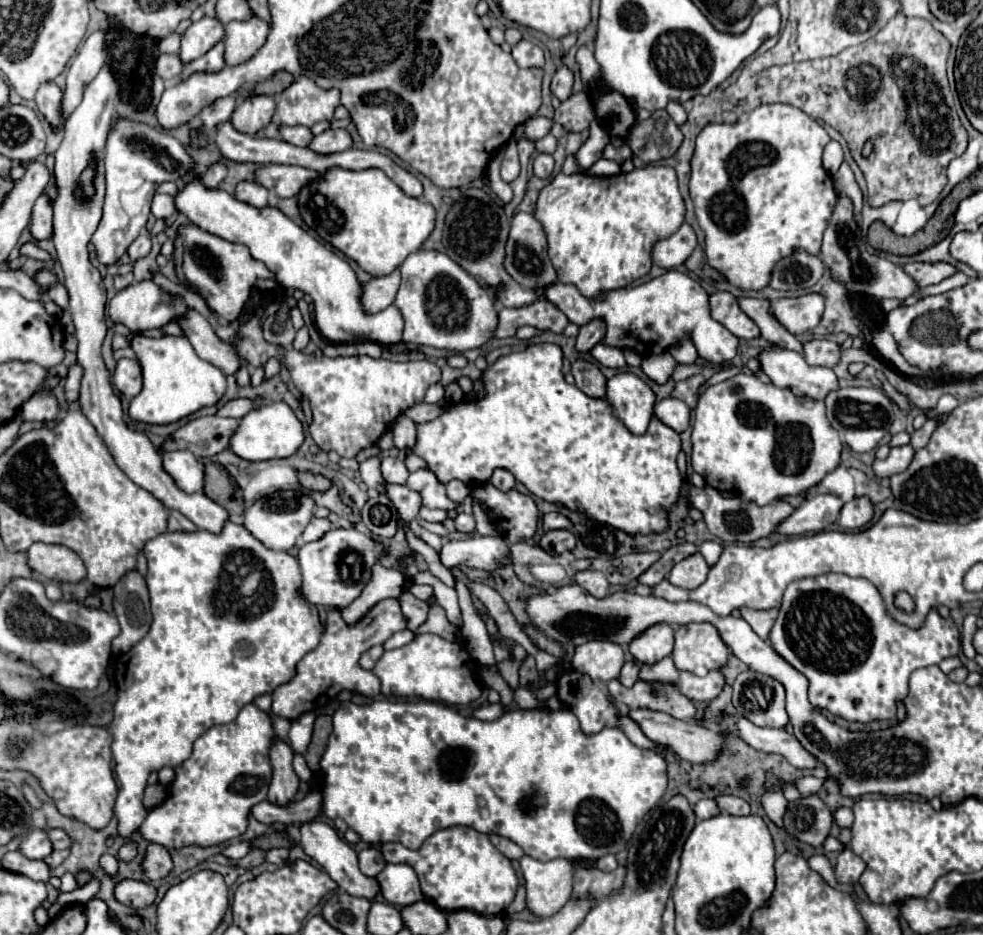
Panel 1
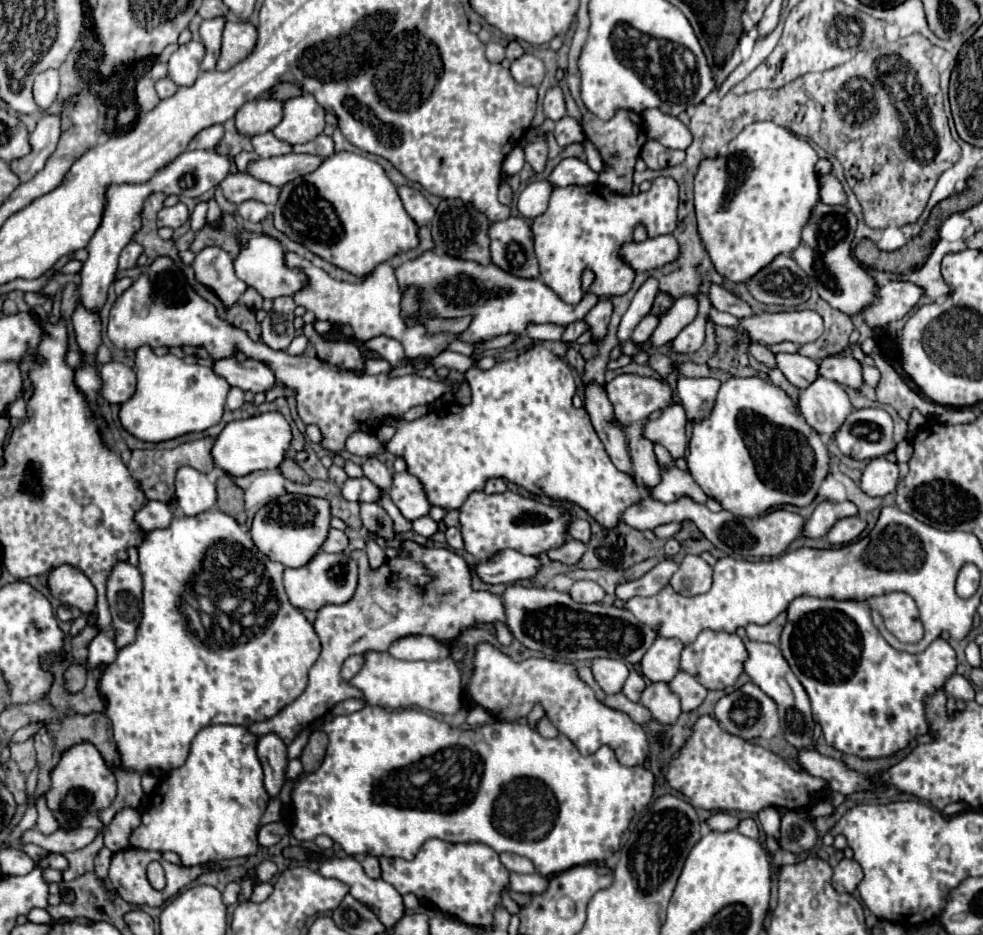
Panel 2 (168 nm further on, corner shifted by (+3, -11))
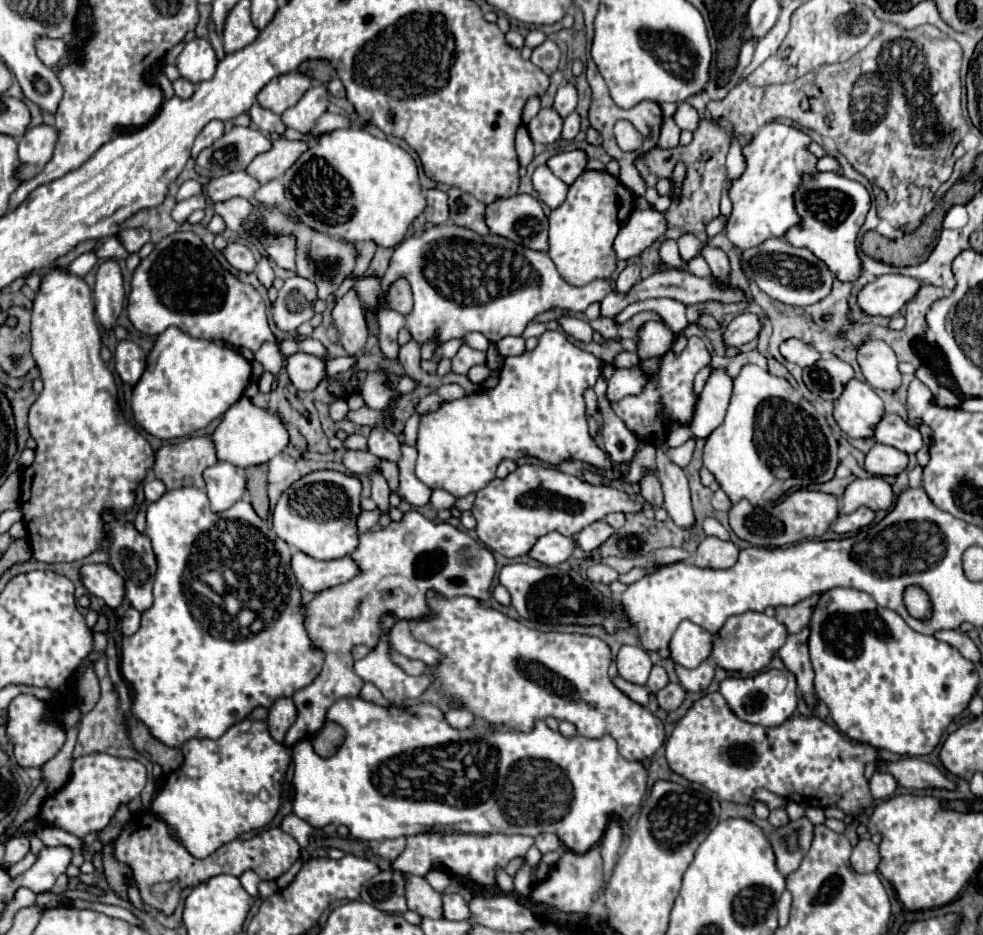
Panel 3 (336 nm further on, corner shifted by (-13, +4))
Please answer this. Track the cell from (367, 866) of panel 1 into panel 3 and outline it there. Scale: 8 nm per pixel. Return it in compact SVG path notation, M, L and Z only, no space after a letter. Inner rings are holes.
M398 837L398 839L386 839L380 843L378 847L378 855L388 859L388 861L394 861L406 847L406 837Z

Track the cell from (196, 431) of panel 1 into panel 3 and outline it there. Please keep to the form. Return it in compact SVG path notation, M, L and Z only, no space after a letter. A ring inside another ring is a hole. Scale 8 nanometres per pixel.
M200 435L176 445L162 445L156 451L156 463L152 471L156 479L160 479L168 489L204 489L202 471L208 465L214 465L216 461L218 459L212 437Z

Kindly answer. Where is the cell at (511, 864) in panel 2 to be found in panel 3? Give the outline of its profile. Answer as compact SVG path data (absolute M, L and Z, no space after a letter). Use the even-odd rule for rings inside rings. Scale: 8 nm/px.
M542 833L542 835L538 835L536 839L534 839L534 845L538 847L538 851L544 855L544 853L550 853L550 851L558 851L562 845L560 845L560 841L558 841L558 837L556 835L552 835L552 833Z

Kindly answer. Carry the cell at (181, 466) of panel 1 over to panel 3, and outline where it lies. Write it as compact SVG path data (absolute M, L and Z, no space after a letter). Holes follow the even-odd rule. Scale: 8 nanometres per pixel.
M218 461L216 465L204 469L204 481L210 509L214 513L226 511L238 499L246 497L246 477L240 475L232 463Z

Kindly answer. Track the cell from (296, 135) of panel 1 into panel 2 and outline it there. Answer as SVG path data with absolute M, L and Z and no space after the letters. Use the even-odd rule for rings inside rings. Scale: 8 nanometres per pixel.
M272 132L252 136L250 140L252 140L252 146L254 146L254 152L260 158L272 158L272 156L282 156L282 154L292 152L292 146L282 142L282 140L278 140Z

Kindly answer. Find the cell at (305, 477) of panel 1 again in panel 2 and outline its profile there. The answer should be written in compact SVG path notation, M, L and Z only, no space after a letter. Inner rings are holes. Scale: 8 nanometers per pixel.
M286 458L286 460L280 464L280 472L282 472L288 480L292 480L292 482L300 482L300 484L306 484L306 482L308 482L306 472L304 472L294 460L290 460L290 458Z

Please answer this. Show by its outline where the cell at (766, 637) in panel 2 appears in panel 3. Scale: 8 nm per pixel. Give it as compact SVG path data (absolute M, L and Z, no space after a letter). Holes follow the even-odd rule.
M812 595L792 607L776 607L774 617L786 627L788 633L798 633L800 629L804 629L808 625L816 601L818 601L818 595Z

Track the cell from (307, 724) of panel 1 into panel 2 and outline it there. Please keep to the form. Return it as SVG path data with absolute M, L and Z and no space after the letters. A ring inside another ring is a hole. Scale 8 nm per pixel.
M364 706L362 710L348 714L348 716L334 716L332 720L322 720L320 724L314 724L310 730L324 730L328 736L328 750L326 750L326 758L322 762L322 766L312 772L312 774L302 774L302 764L300 760L290 760L288 762L288 770L286 776L294 782L292 792L290 792L290 800L294 804L294 822L290 826L290 832L296 840L314 840L320 834L330 836L334 842L338 842L342 846L342 850L348 856L358 856L358 854L370 854L370 856L386 856L386 858L404 858L404 860L412 860L418 852L418 848L430 840L430 838L438 838L438 840L446 840L446 842L462 842L462 844L470 844L470 842L480 842L490 846L496 852L512 852L512 854L520 854L526 856L534 862L536 872L542 876L552 876L558 872L564 872L572 866L578 864L596 864L606 860L608 856L612 856L618 848L620 848L620 838L624 834L624 830L628 828L630 820L634 818L636 812L640 812L650 800L652 800L652 792L654 792L654 776L648 768L642 766L622 766L614 752L608 746L602 746L596 754L590 756L582 756L576 746L566 738L566 736L558 736L552 740L542 738L536 730L532 730L526 724L504 724L504 722L488 722L480 728L474 730L460 730L460 728L452 728L442 720L436 720L432 716L428 716L422 710L384 710L378 706Z

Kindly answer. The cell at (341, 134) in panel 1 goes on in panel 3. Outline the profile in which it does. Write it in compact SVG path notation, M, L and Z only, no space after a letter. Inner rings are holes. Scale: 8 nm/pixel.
M278 139L272 141L272 149L266 153L260 153L250 165L248 165L248 173L252 173L252 177L256 177L260 183L272 181L272 179L280 179L286 169L290 169L296 159L308 149L310 145L304 141L288 141L288 139Z

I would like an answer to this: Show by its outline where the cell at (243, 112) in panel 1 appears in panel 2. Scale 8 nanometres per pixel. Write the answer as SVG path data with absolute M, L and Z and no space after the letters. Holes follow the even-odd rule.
M258 98L246 102L236 114L236 128L244 136L270 132L282 120L282 102L274 98Z

